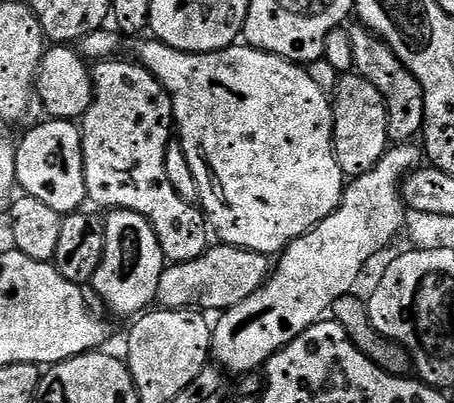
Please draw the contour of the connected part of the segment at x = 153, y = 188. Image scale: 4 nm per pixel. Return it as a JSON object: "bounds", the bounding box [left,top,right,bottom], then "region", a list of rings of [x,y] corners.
{"bounds":[81,60,209,263],"region":[[[99,60],[93,66],[93,81],[95,83],[95,99],[93,104],[87,109],[86,114],[81,119],[81,133],[83,136],[83,163],[85,164],[85,188],[87,189],[87,197],[93,203],[104,206],[104,211],[128,210],[129,212],[137,212],[141,216],[145,216],[155,226],[157,232],[157,240],[163,249],[164,259],[168,263],[188,262],[189,260],[197,260],[197,256],[201,256],[209,249],[209,241],[207,242],[207,234],[209,238],[209,223],[201,213],[198,205],[186,202],[174,191],[173,185],[169,182],[169,177],[165,172],[166,148],[173,141],[173,104],[171,98],[167,95],[167,90],[159,81],[152,76],[144,66],[140,66],[138,61],[119,62],[123,60]]]}

